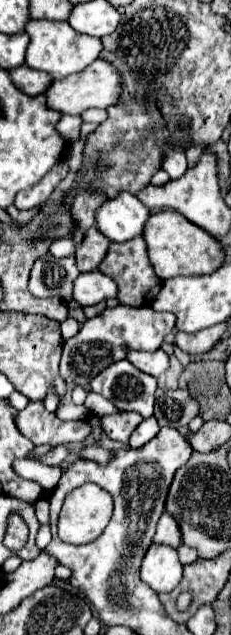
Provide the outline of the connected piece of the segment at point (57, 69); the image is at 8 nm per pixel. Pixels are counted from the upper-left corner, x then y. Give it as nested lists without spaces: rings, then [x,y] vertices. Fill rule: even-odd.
[[[27,21],[27,35],[29,35],[29,47],[27,47],[27,53],[25,53],[25,65],[31,67],[31,69],[37,69],[37,71],[45,71],[53,77],[67,77],[71,73],[77,73],[77,71],[83,71],[87,65],[91,65],[103,45],[97,37],[91,37],[91,35],[83,35],[83,33],[77,33],[75,29],[71,29],[65,21],[63,23],[55,23],[55,21]]]

